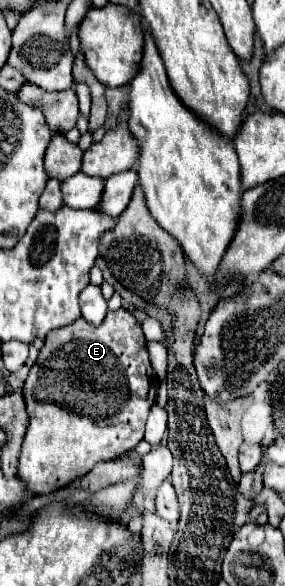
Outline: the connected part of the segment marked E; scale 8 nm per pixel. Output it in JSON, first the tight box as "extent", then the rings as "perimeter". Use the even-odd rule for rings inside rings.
{"extent":[18,309,158,495],"perimeter":[[[126,309],[108,311],[106,319],[98,327],[78,319],[72,325],[48,333],[24,385],[30,425],[22,443],[18,477],[26,483],[28,491],[34,495],[52,493],[86,475],[96,463],[114,461],[134,449],[144,437],[146,417],[154,405],[154,389],[158,389],[158,381],[150,373],[154,373],[154,369],[148,359],[142,327]],[[96,377],[108,377],[110,381],[104,387],[96,387]]]}

